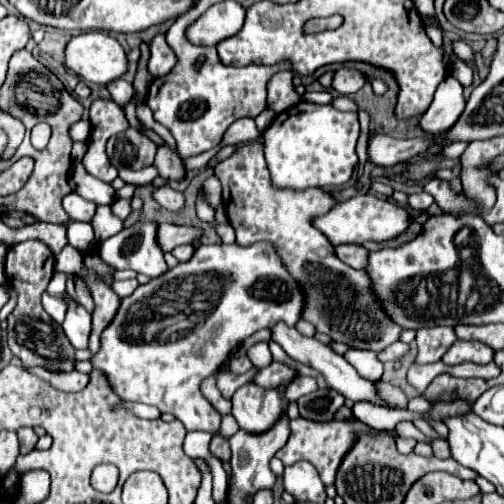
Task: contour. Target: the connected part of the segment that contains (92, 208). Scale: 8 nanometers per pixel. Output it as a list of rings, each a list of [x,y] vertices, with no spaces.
[[[70,193],[64,197],[64,209],[70,215],[72,221],[82,221],[82,223],[90,223],[94,213],[96,213],[96,203],[86,201],[84,197],[80,197],[78,193]]]

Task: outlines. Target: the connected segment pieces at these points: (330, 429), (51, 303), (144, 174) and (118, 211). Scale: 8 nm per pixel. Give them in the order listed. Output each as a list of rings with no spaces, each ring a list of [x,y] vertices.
[[[302,417],[290,421],[290,439],[288,443],[276,453],[276,457],[284,465],[292,465],[296,461],[310,461],[318,473],[324,485],[332,485],[338,465],[342,463],[342,457],[350,449],[350,445],[356,441],[358,431],[372,431],[368,425],[362,425],[358,419],[346,419],[346,421],[330,421],[330,423],[316,423],[316,421],[306,421]]]
[[[44,293],[42,295],[42,307],[54,317],[54,321],[58,321],[58,323],[62,323],[64,321],[64,315],[66,315],[66,299],[72,299],[68,293],[66,293],[66,297],[62,297],[62,299],[54,299],[52,295],[48,295],[48,293]]]
[[[154,165],[142,169],[142,171],[130,171],[130,169],[122,169],[120,171],[120,177],[126,181],[126,183],[132,183],[132,185],[150,185],[156,177],[158,177],[158,171]]]
[[[118,199],[118,201],[114,201],[114,203],[112,203],[112,211],[114,211],[114,215],[120,217],[120,219],[126,219],[126,217],[130,215],[130,211],[132,211],[130,201],[132,201],[132,199]]]

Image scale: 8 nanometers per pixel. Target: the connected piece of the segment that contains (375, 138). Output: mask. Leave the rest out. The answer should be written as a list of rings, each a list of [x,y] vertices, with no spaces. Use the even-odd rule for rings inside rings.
[[[374,133],[368,137],[368,159],[380,167],[396,165],[426,149],[428,143],[424,139],[394,139],[386,133]]]

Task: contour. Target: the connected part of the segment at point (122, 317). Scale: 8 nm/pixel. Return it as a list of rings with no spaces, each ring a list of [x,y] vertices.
[[[260,241],[260,243],[254,243],[254,245],[248,245],[248,247],[240,247],[238,243],[232,243],[232,245],[224,245],[224,243],[218,243],[218,245],[200,245],[194,253],[194,257],[186,263],[178,263],[174,269],[170,269],[168,273],[164,273],[162,277],[158,279],[152,279],[148,285],[140,285],[130,297],[124,297],[122,299],[122,305],[114,317],[114,321],[110,323],[110,327],[106,327],[106,331],[102,333],[102,349],[90,359],[94,369],[102,369],[106,371],[108,379],[110,379],[110,385],[114,389],[114,393],[118,393],[122,399],[126,401],[138,401],[138,403],[148,403],[148,405],[154,405],[158,407],[162,413],[172,413],[176,419],[180,419],[184,423],[184,427],[188,431],[208,431],[208,433],[216,433],[220,429],[220,413],[204,399],[204,395],[200,393],[200,383],[202,379],[210,377],[230,355],[230,351],[240,343],[244,341],[246,337],[250,337],[254,331],[258,329],[264,329],[264,327],[272,327],[276,325],[278,321],[284,321],[286,325],[296,325],[302,311],[304,311],[304,301],[306,301],[306,295],[304,291],[300,289],[300,285],[294,281],[294,277],[288,273],[288,269],[284,267],[276,247],[268,241]]]

